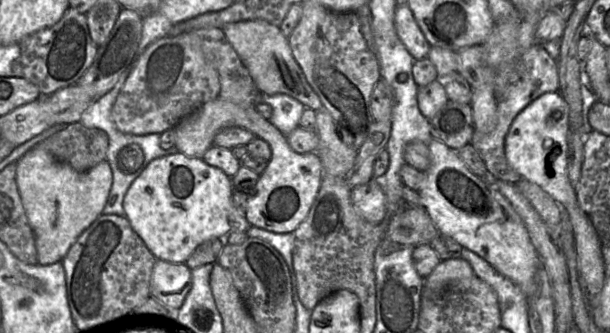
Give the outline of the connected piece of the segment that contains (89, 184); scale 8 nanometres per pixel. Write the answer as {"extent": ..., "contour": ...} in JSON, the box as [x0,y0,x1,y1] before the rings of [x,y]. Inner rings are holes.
{"extent":[16,146,112,266],"contour":[[[35,146],[16,162],[16,182],[34,233],[38,264],[47,266],[61,262],[77,238],[102,215],[112,185],[112,171],[104,160],[86,172],[78,172]]]}

